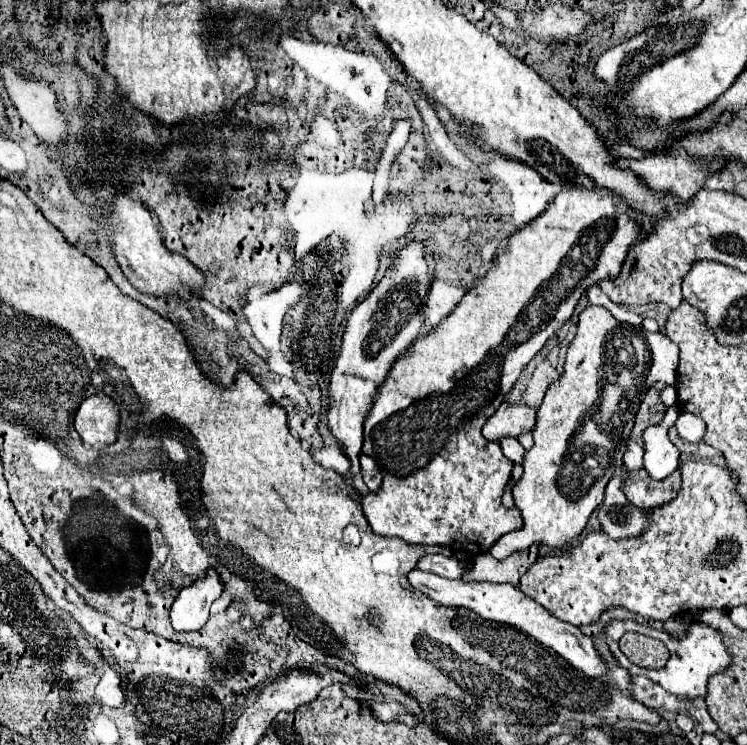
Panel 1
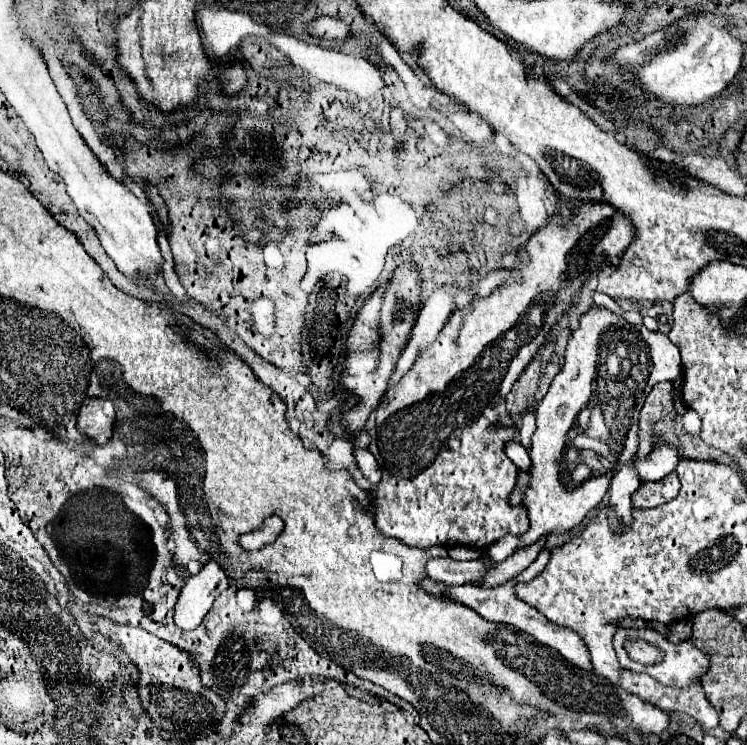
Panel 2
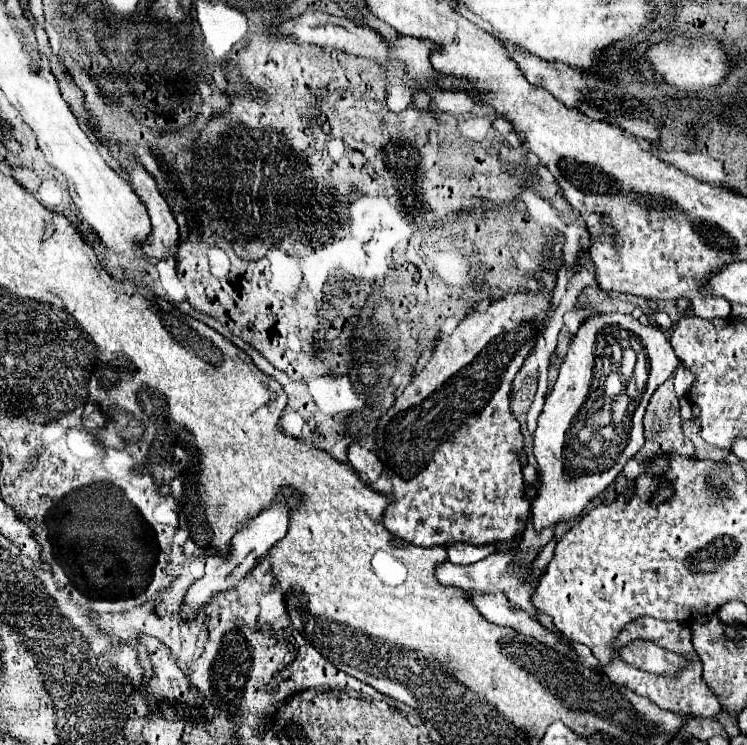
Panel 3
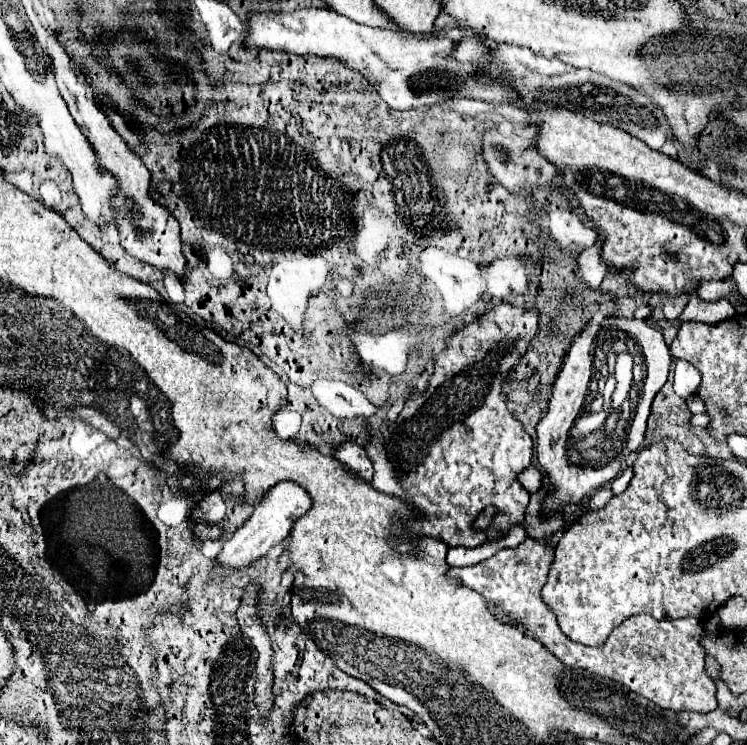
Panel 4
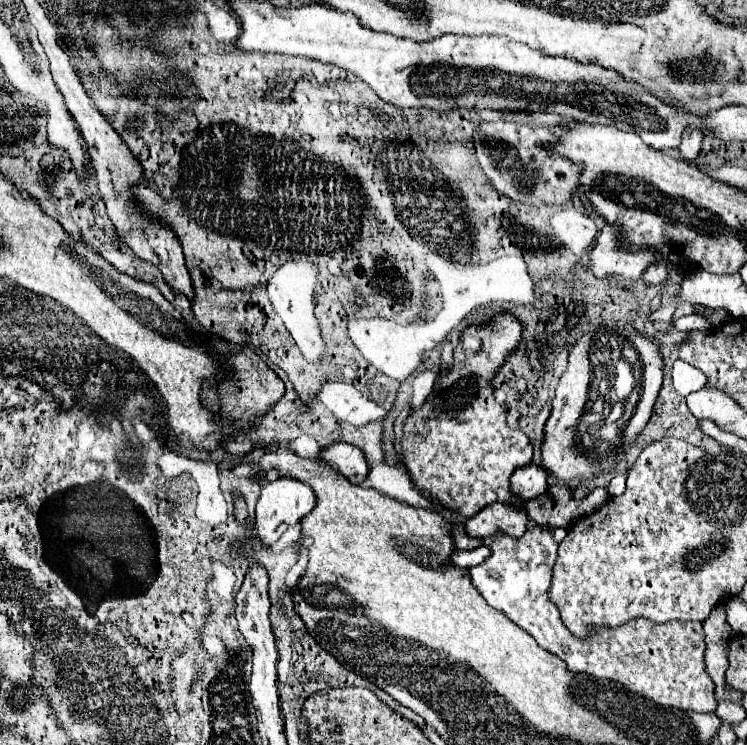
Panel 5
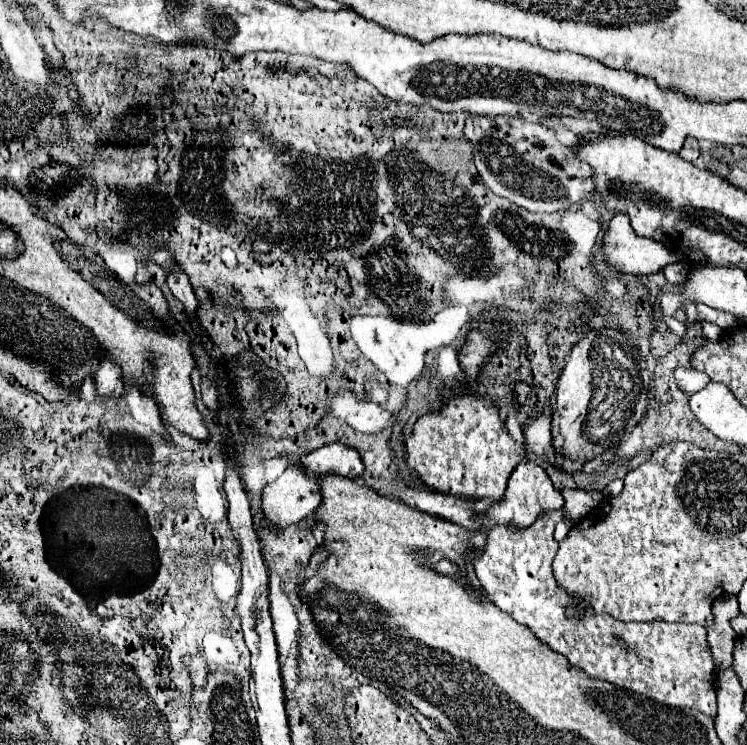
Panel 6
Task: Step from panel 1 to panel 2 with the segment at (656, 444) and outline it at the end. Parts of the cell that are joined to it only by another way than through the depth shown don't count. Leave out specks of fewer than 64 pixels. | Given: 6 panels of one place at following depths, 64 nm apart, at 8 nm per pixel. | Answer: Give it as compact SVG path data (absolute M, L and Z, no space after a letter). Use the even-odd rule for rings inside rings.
M660 444L644 462L636 462L634 470L638 476L646 482L658 482L666 474L670 474L676 468L678 462L678 452L674 448L668 448L666 444Z

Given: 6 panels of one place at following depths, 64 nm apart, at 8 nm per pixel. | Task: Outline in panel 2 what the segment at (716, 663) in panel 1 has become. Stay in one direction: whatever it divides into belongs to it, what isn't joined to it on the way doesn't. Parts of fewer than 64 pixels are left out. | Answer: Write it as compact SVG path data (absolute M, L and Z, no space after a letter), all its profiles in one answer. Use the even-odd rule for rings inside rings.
M618 628L616 636L614 636L614 650L618 654L618 660L622 664L622 668L628 668L628 670L634 670L634 672L644 672L644 674L650 674L652 678L660 680L662 684L666 686L676 686L676 688L684 688L688 684L694 682L694 678L702 678L702 674L708 670L708 664L710 664L710 656L706 652L700 652L690 640L682 642L682 644L672 644L668 640L664 640L664 636L660 636L658 632L654 630L634 630L634 628ZM626 640L644 640L656 648L660 648L664 652L664 658L662 662L658 664L640 664L640 662L634 662L628 658L626 650L624 650L624 642Z

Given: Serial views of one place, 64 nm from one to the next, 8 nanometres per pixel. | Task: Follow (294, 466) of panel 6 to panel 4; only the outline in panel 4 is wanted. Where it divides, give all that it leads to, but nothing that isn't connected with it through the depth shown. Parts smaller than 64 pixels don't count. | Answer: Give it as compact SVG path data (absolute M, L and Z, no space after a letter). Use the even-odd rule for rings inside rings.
M344 442L334 448L332 456L342 462L352 474L356 474L360 480L372 482L372 460L366 456L366 450L358 444ZM278 482L278 484L274 484L264 494L264 498L256 504L252 518L224 542L222 552L216 558L218 564L240 568L240 566L248 566L250 562L258 560L260 556L264 556L268 552L270 546L284 540L290 534L294 522L300 516L304 516L310 508L312 508L312 498L300 484L296 484L296 482Z

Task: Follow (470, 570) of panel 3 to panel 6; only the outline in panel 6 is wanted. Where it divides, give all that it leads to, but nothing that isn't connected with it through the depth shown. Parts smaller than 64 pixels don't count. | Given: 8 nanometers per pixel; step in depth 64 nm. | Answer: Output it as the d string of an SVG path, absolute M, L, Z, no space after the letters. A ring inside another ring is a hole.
M542 516L528 528L500 524L492 528L494 532L488 532L488 544L476 562L476 574L488 598L590 676L648 696L664 706L696 708L716 720L716 666L706 630L698 624L670 624L662 620L622 622L610 614L596 614L588 604L580 604L580 598L568 596L556 584L552 572L552 560L558 552L554 526L556 522L550 516ZM572 604L578 606L578 612L568 618L564 610Z

